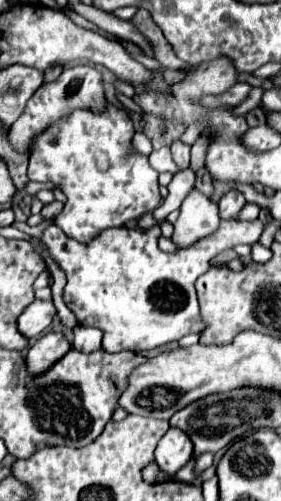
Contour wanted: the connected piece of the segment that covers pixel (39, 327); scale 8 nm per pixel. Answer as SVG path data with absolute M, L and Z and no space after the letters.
M33 301L19 317L17 327L21 333L25 333L25 337L37 337L41 335L53 321L53 317L57 315L57 309L53 305L53 301Z

